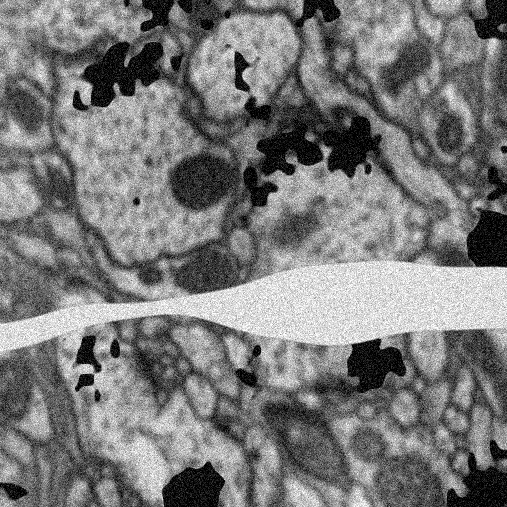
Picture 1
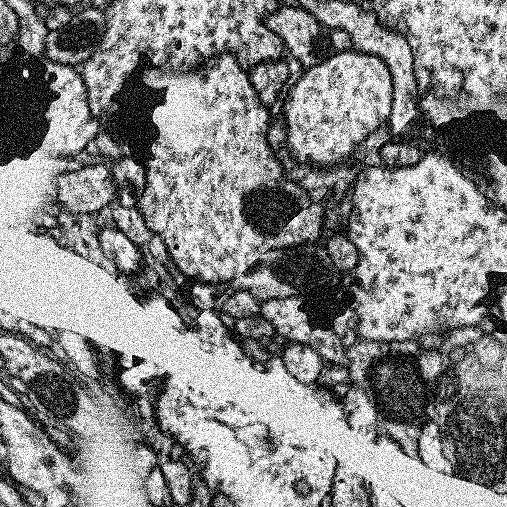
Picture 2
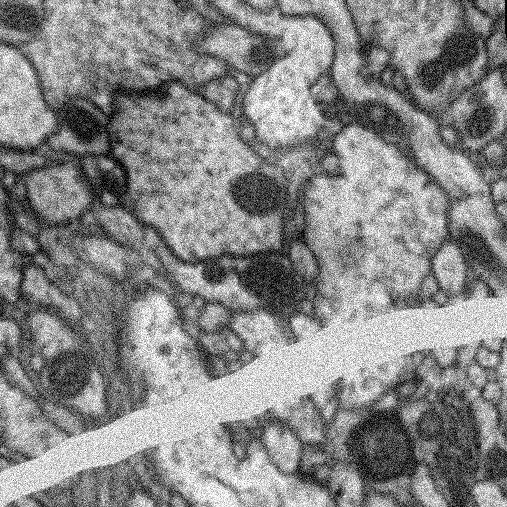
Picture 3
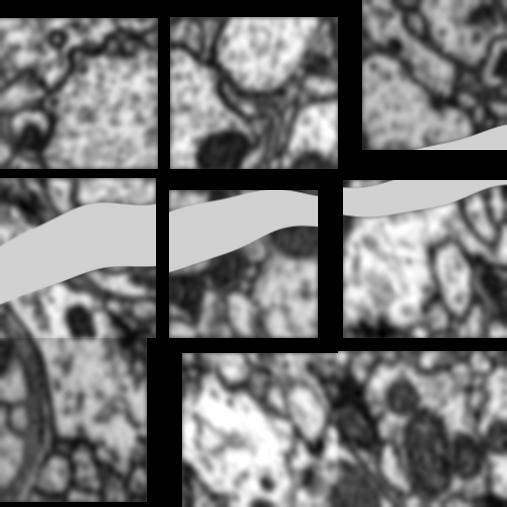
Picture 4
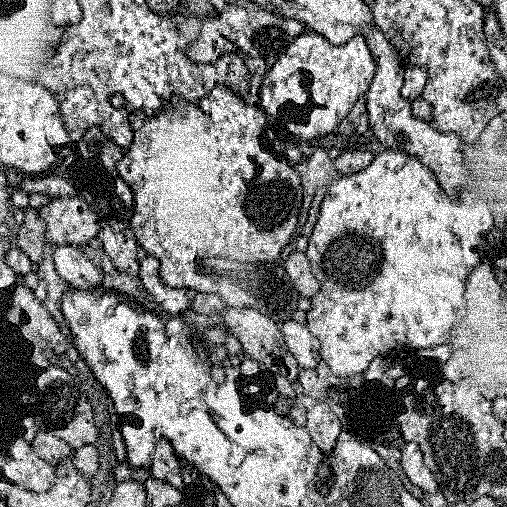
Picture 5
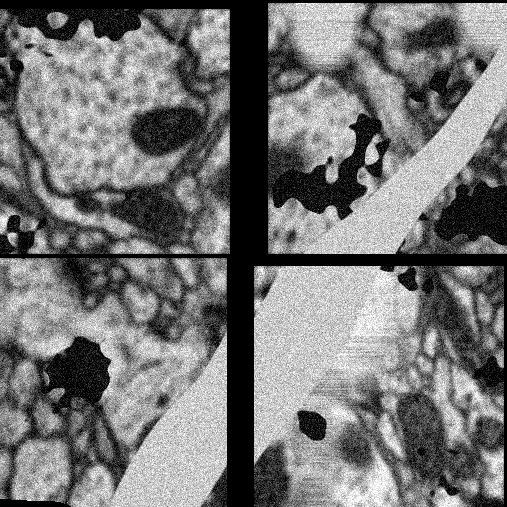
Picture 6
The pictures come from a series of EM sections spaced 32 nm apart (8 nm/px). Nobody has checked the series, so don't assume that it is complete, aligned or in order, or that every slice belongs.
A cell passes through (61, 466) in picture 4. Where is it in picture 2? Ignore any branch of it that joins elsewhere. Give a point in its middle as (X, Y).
(145, 460)

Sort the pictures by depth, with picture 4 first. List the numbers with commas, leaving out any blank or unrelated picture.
4, 5, 6, 1, 3, 2

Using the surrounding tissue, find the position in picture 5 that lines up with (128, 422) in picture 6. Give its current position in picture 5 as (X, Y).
(252, 503)

